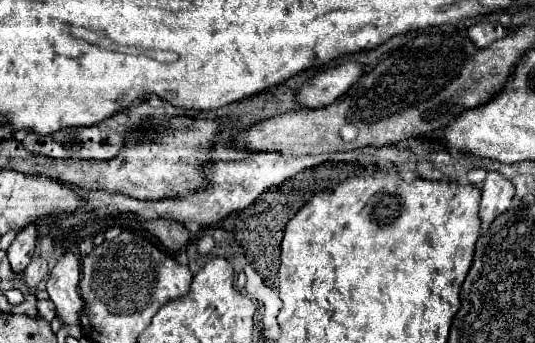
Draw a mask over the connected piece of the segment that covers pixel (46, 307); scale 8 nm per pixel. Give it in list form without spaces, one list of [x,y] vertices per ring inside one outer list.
[[[37,301],[37,311],[39,311],[39,317],[47,317],[47,323],[53,321],[55,317],[55,305],[53,301]]]

